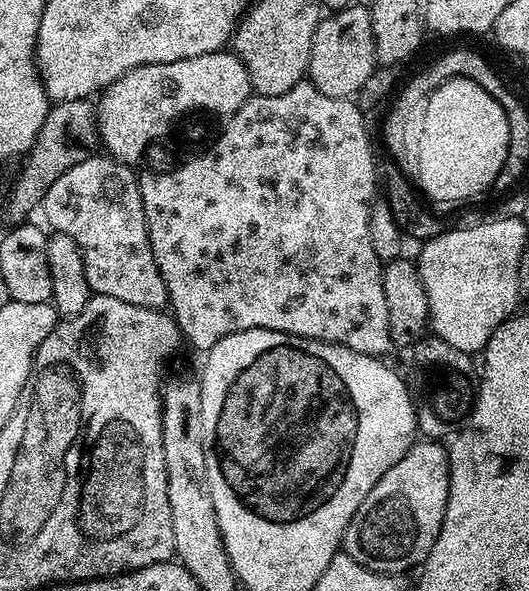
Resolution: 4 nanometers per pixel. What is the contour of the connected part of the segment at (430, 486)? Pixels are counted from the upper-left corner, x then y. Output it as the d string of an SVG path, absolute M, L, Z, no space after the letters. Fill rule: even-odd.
M437 440L414 441L407 453L381 477L379 484L375 484L375 488L367 492L363 504L359 504L355 516L351 516L343 543L344 553L349 554L351 560L363 564L363 568L380 574L405 574L412 566L420 567L428 558L439 536L439 528L443 524L443 516L447 508L448 495L448 449Z

